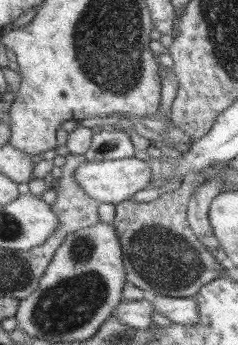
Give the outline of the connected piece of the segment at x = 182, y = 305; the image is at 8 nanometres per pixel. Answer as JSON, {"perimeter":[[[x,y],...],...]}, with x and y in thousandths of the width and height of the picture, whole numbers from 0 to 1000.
{"perimeter":[[[634,855],[647,904],[761,945],[836,933],[836,901],[819,861],[727,864],[723,858]]]}

